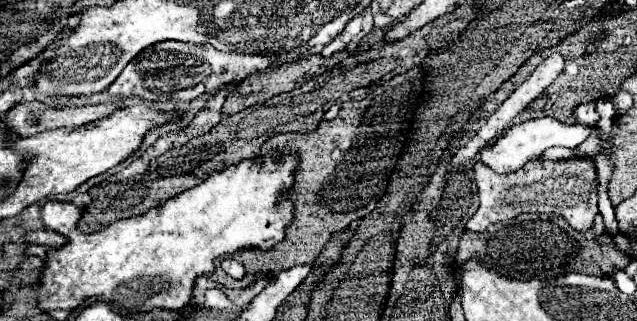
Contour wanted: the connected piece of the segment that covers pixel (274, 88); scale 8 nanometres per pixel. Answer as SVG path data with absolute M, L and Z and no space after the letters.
M310 55L310 57L304 57L304 59L294 61L294 63L284 63L280 69L274 69L272 73L252 73L252 77L246 77L242 83L238 83L238 87L232 93L228 93L222 111L228 113L228 115L232 115L232 113L238 113L238 111L242 111L246 107L252 107L256 103L264 103L266 99L270 99L274 95L292 91L292 89L300 87L302 83L306 83L308 79L324 73L326 69L332 69L338 59L342 59L342 55L338 55L338 57L332 55L330 59L326 59L322 55Z

